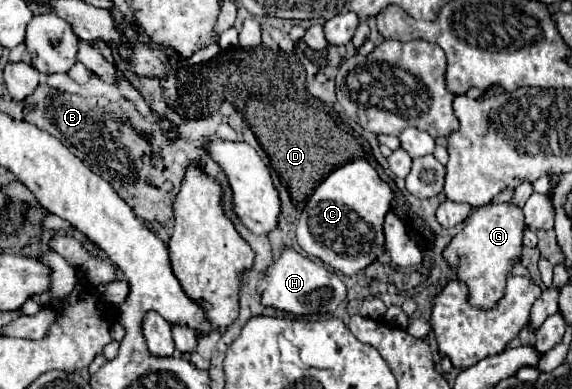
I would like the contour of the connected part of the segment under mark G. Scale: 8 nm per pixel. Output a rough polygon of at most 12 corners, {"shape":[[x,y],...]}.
{"shape":[[485,204],[443,250],[473,308],[495,308],[523,254],[523,210]]}

